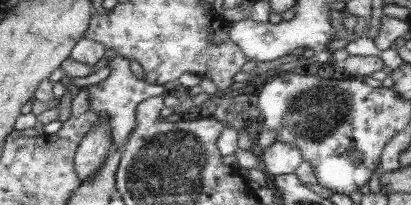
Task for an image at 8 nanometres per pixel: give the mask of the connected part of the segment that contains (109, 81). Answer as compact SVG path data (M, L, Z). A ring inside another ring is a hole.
M113 48L105 49L107 49L105 56L108 57L107 65L110 66L109 76L106 79L103 79L100 83L86 86L88 104L92 112L97 114L109 114L110 126L114 139L113 149L116 150L116 148L120 148L121 150L122 146L126 144L126 140L128 140L131 132L135 129L137 106L139 106L143 100L163 95L167 88L165 88L164 85L147 83L143 79L137 78L131 71L129 58L121 56L121 54L115 52Z

